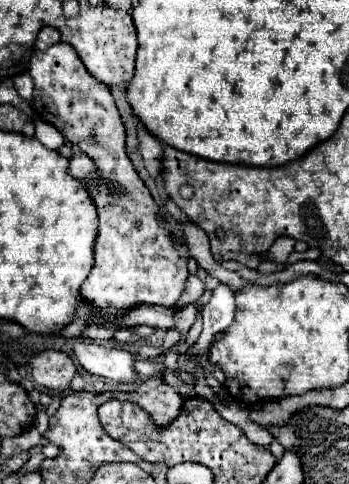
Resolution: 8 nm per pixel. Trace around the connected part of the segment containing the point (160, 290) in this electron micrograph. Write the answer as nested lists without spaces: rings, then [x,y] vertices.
[[[59,42],[49,46],[47,50],[35,50],[31,64],[29,64],[29,74],[35,82],[33,90],[33,108],[39,114],[41,120],[53,124],[69,144],[77,144],[83,154],[87,154],[95,170],[101,176],[101,182],[95,184],[91,180],[85,180],[87,192],[97,208],[97,240],[95,240],[95,264],[91,274],[87,276],[85,284],[81,286],[81,300],[91,306],[95,316],[87,322],[83,336],[91,340],[111,340],[113,332],[121,328],[119,318],[129,312],[131,308],[137,308],[141,304],[147,306],[173,306],[185,286],[185,280],[189,276],[187,272],[187,260],[189,260],[189,250],[183,240],[175,238],[171,232],[169,224],[159,222],[159,206],[151,198],[147,186],[139,178],[137,170],[133,168],[127,152],[125,152],[125,128],[119,116],[119,110],[113,102],[113,96],[105,84],[99,84],[95,80],[83,60],[79,60],[79,54],[71,44]]]

